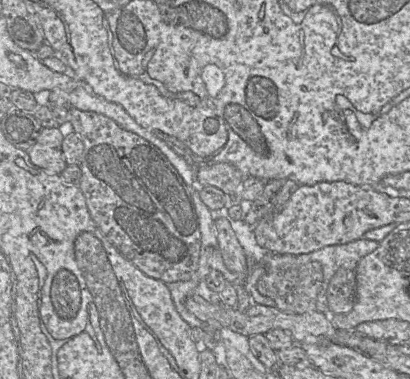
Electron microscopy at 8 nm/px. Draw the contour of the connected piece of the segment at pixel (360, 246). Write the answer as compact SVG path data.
M360 238L342 245L331 245L307 254L295 255L301 262L319 262L323 270L323 283L317 295L316 310L329 314L327 289L339 268L355 270L358 262L379 247L380 242Z

